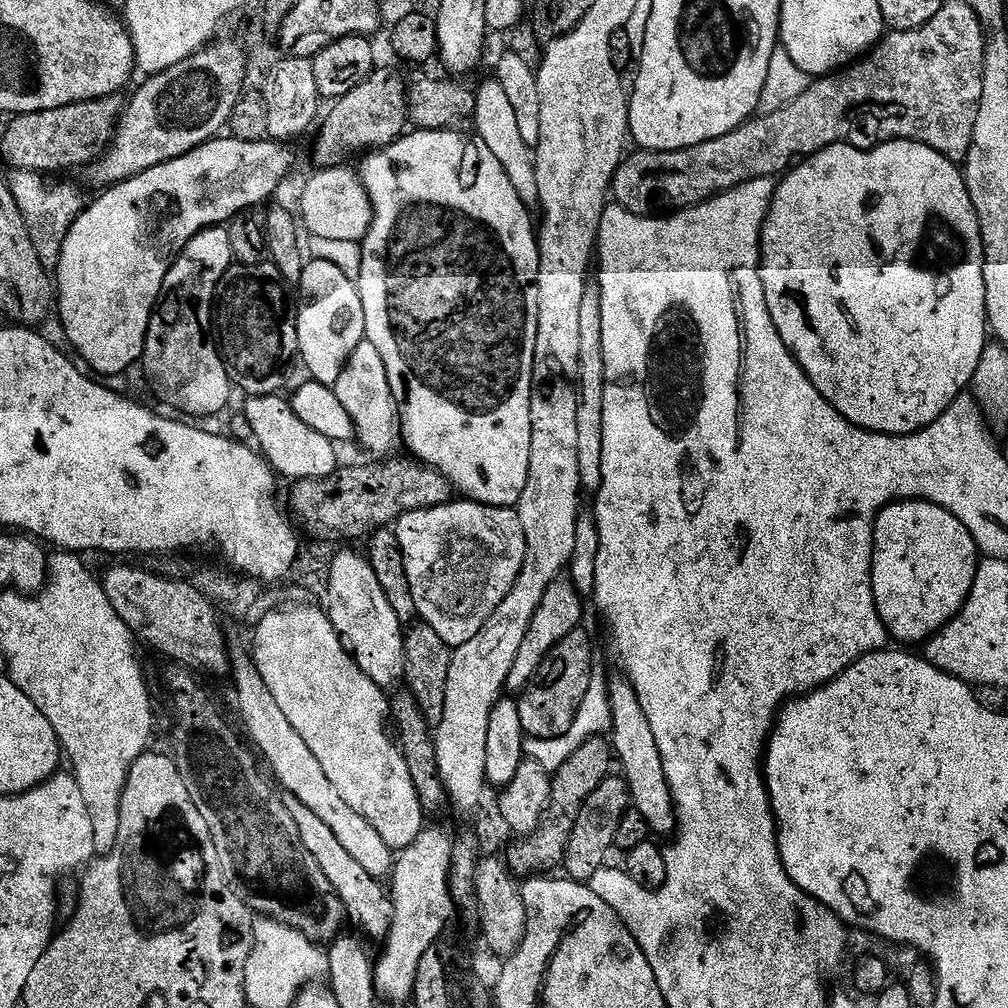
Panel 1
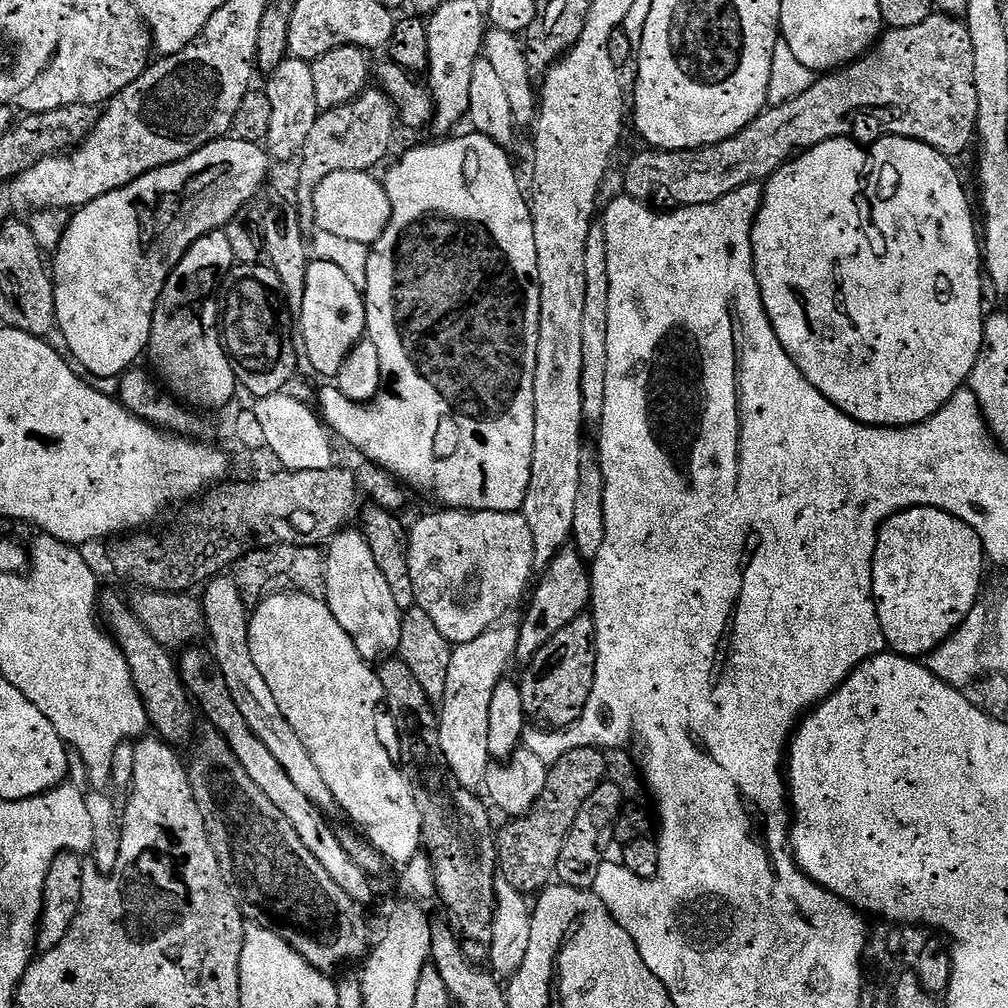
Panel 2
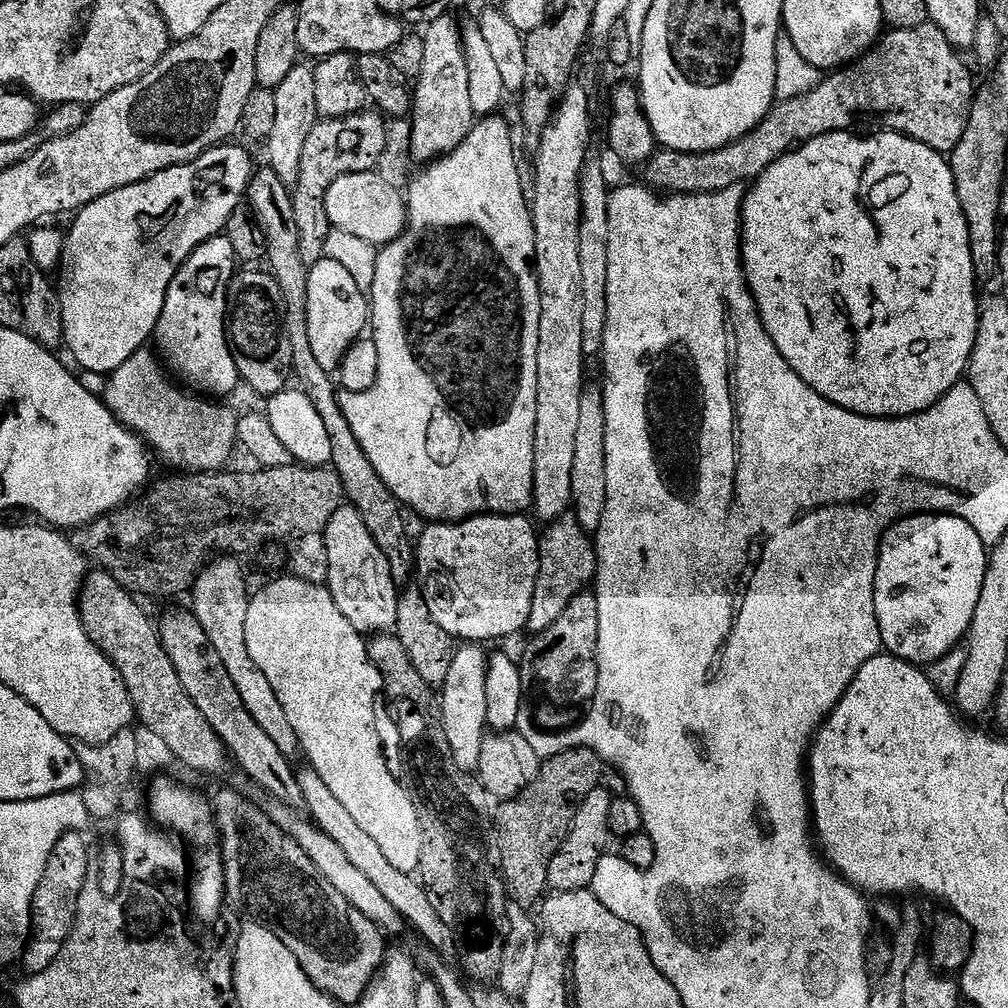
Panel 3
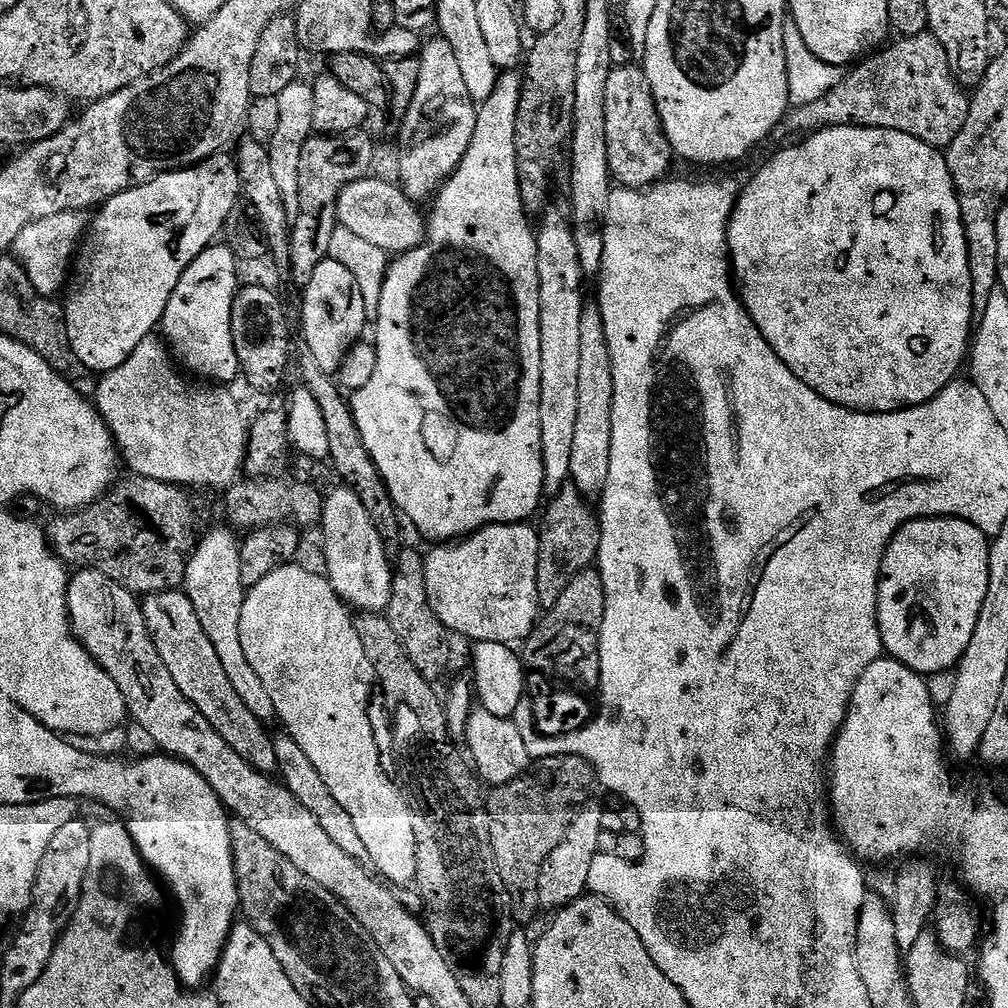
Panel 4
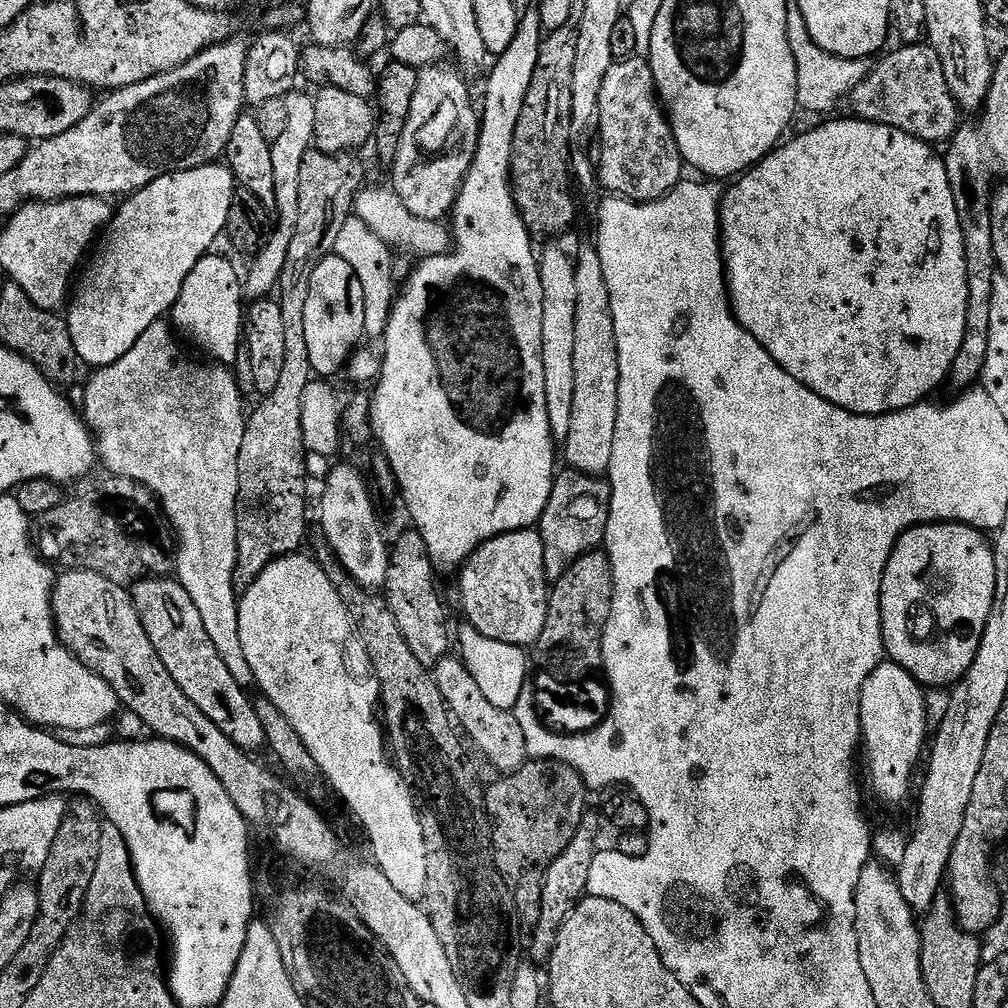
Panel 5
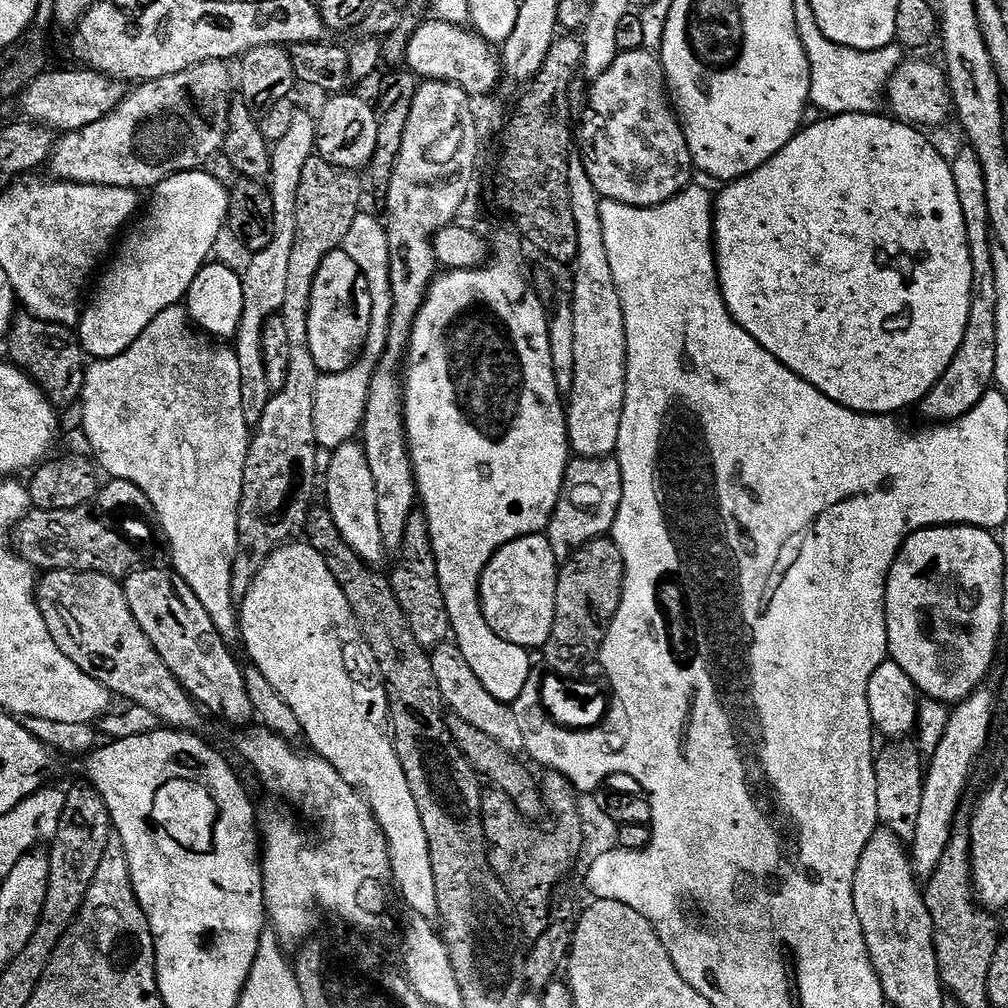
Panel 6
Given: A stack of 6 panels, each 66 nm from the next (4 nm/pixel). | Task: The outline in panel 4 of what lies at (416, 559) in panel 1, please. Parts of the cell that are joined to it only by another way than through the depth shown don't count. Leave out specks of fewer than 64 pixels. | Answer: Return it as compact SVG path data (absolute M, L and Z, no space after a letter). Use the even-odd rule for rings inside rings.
M531 523L488 524L467 538L440 542L433 548L436 549L424 556L426 588L432 609L449 632L457 637L469 636L472 642L498 642L509 646L528 639L542 616L538 598L540 534Z

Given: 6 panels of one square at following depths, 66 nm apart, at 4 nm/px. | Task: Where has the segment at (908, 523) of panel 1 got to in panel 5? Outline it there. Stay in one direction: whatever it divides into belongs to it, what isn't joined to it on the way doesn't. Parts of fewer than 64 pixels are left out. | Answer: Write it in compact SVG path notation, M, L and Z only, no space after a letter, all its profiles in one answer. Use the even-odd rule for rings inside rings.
M941 522L938 524L918 524L906 530L898 538L894 550L890 554L890 562L886 562L886 570L882 578L882 594L880 595L880 609L882 610L882 634L884 635L884 650L891 663L902 666L925 689L947 688L960 683L968 673L974 658L978 654L978 646L982 642L982 634L986 630L986 622L990 618L990 610L996 601L996 549L990 543L983 531L971 528L968 524L955 522Z

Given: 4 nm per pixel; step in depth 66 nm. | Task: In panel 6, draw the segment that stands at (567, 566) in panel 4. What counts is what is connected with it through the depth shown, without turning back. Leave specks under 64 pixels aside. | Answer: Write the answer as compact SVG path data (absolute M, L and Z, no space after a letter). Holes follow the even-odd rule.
M576 456L569 459L560 497L546 529L550 550L554 550L557 561L563 562L570 559L579 548L586 546L586 542L607 537L618 518L618 506L622 506L622 470L615 458L612 456L602 458Z

